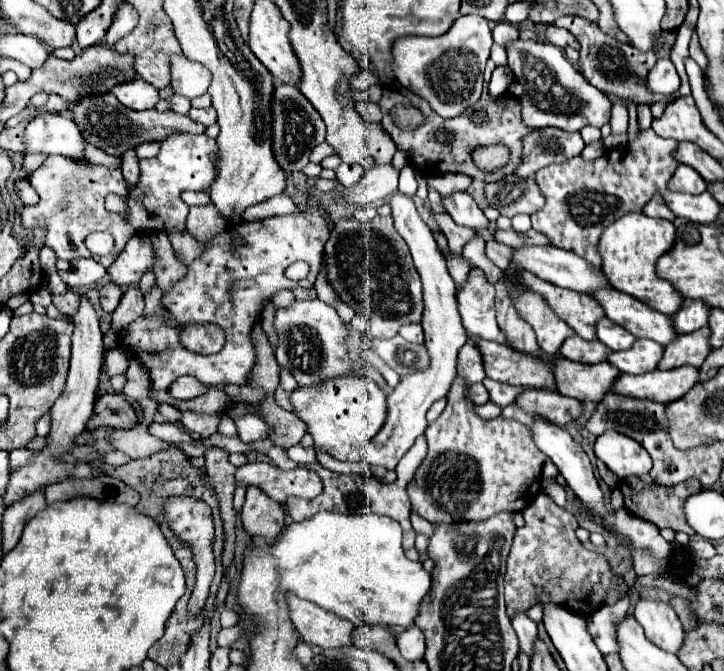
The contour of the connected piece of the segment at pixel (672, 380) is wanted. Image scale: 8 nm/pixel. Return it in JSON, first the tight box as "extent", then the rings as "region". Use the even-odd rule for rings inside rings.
{"extent":[613,366,699,404],"region":[[[681,366],[675,370],[655,370],[639,376],[619,376],[613,392],[633,396],[633,398],[647,398],[661,404],[671,404],[685,396],[691,386],[699,382],[699,368]]]}

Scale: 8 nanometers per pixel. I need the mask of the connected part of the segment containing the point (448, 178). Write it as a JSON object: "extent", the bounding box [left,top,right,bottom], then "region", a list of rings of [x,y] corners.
{"extent":[429,173,471,196],"region":[[[437,173],[429,178],[429,188],[435,188],[441,196],[467,190],[471,184],[471,178],[463,173]]]}

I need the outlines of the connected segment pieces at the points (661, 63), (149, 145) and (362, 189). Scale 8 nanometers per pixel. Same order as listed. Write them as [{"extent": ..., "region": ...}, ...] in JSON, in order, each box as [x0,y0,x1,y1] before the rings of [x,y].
[{"extent":[649,58,679,94],"region":[[[659,58],[649,72],[649,90],[659,94],[671,94],[679,88],[679,74],[669,58]]]},{"extent":[135,142,159,158],"region":[[[143,142],[143,146],[135,148],[139,158],[153,158],[159,154],[159,142]]]},{"extent":[341,164,399,206],"region":[[[391,164],[369,168],[363,174],[361,182],[345,188],[345,192],[341,194],[341,200],[345,200],[351,206],[365,206],[365,204],[383,200],[385,196],[391,196],[397,192],[397,178],[399,178],[399,170],[395,170]]]}]

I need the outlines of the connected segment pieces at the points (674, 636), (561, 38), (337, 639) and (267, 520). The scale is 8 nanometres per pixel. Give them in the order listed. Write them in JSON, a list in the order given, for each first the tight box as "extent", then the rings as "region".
[{"extent":[635,598,683,654],"region":[[[639,598],[635,604],[635,620],[643,626],[645,636],[659,648],[677,654],[683,646],[683,626],[675,610],[661,600]]]},{"extent":[545,26,579,50],"region":[[[557,26],[547,28],[547,30],[545,30],[545,40],[551,42],[551,44],[555,44],[555,46],[559,46],[559,48],[571,46],[571,48],[579,50],[579,42],[577,42],[577,38],[575,38],[569,30],[565,30],[565,28],[557,28]]]},{"extent":[287,594,353,650],"region":[[[291,594],[287,596],[287,602],[291,610],[291,620],[307,644],[313,644],[325,650],[343,648],[343,646],[353,644],[351,642],[351,632],[353,632],[351,622],[335,616],[333,612],[319,608],[317,604],[311,604]]]},{"extent":[241,486,285,544],"region":[[[249,486],[241,510],[241,520],[249,536],[261,536],[267,544],[271,544],[285,526],[285,510],[261,488]]]}]

